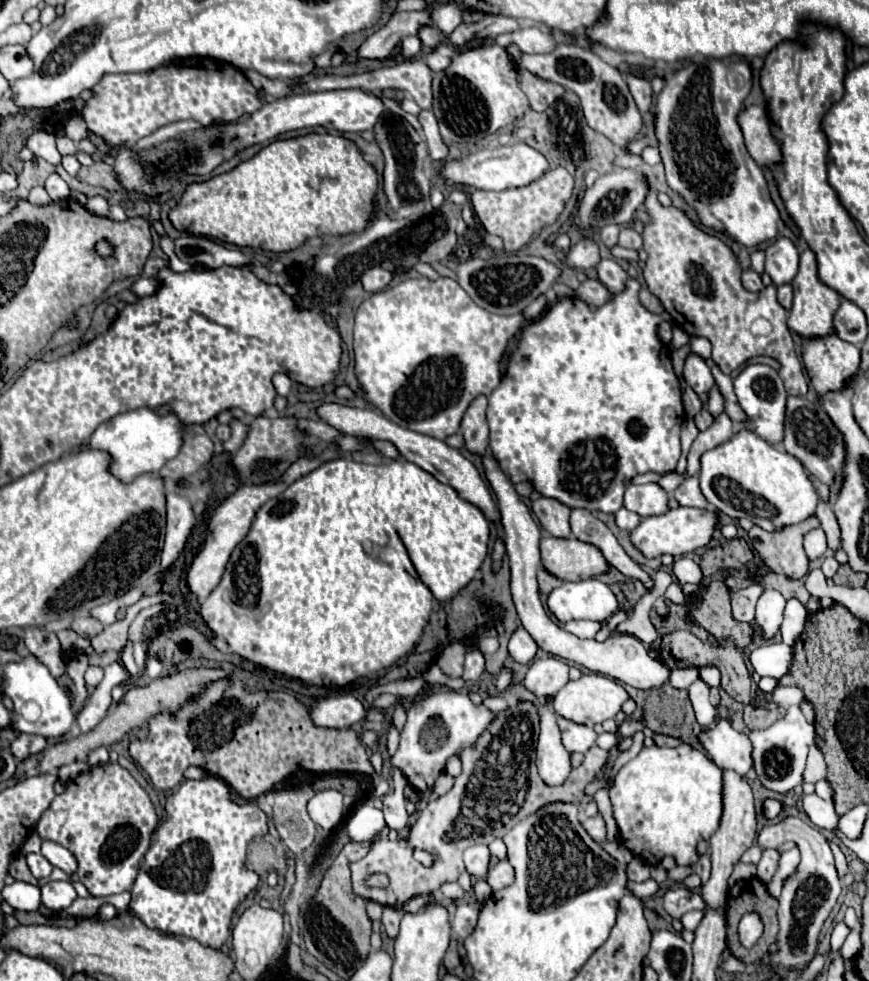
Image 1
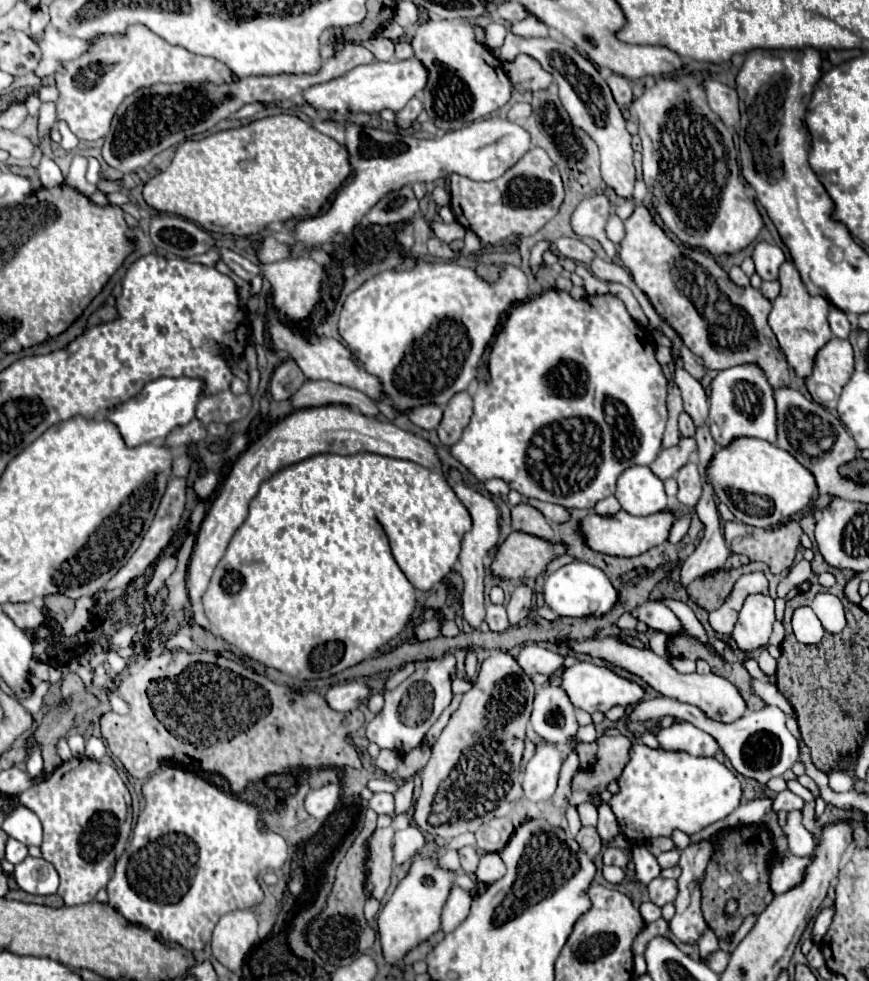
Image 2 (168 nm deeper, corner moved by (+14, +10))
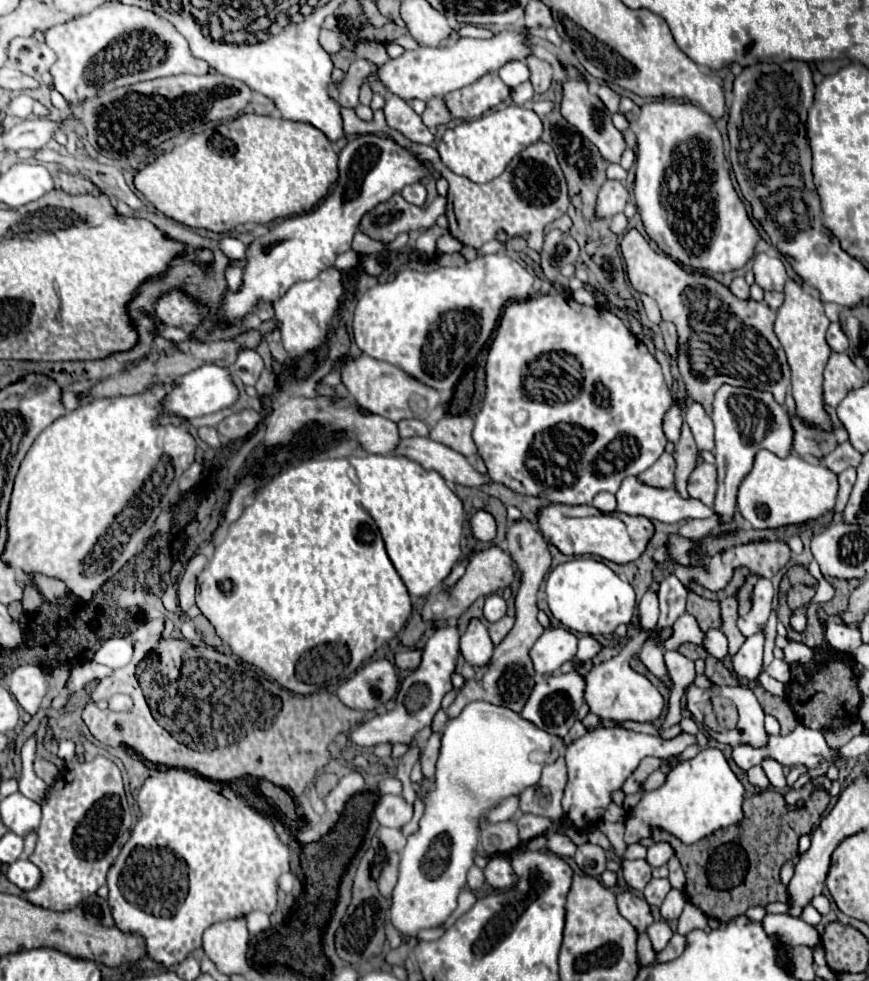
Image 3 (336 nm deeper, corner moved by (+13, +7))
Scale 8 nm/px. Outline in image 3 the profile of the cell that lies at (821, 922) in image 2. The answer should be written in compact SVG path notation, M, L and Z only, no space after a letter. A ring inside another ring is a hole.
M765 915L761 921L761 927L769 937L777 937L783 943L789 943L791 947L807 945L817 947L819 945L819 931L811 925L807 925L803 919L795 919L791 915Z

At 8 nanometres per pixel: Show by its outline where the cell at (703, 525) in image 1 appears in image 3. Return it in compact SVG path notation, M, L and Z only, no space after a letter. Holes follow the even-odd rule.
M559 503L539 511L539 529L565 555L597 555L613 563L631 563L639 559L655 533L647 517L631 517L621 511L603 515L591 505L569 507Z

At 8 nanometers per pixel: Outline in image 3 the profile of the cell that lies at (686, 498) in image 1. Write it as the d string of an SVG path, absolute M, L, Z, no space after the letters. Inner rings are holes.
M699 463L697 469L693 469L693 473L689 475L689 481L687 481L689 497L699 499L703 505L713 507L715 489L717 489L715 467L709 465L709 463Z

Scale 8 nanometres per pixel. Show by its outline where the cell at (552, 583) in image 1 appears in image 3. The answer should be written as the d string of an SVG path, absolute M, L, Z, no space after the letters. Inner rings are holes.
M503 617L503 619L499 619L497 623L487 625L489 635L491 635L491 641L493 641L495 645L499 645L499 643L505 639L505 635L511 631L513 623L515 623L515 617Z

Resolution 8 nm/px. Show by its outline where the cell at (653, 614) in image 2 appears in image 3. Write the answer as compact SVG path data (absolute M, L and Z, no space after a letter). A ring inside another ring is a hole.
M573 559L557 565L547 577L545 593L553 617L571 631L585 635L611 635L617 625L629 625L635 615L635 593L631 585L595 559Z

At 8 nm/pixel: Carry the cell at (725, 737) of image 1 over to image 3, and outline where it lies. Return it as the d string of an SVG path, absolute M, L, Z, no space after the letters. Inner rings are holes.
M605 727L591 729L587 735L573 741L565 753L567 775L569 775L565 795L563 795L565 817L577 829L591 827L593 823L599 821L605 807L611 803L611 791L621 789L623 781L633 773L633 769L643 757L651 755L659 759L675 759L689 745L699 745L697 737L691 733L679 733L673 739L663 739L659 735L645 735L645 733L623 731L623 729L605 729Z

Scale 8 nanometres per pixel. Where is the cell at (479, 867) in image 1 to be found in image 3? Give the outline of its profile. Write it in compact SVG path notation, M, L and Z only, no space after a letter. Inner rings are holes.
M473 865L469 869L469 875L467 875L467 883L469 883L469 889L479 889L483 885L485 877L483 877L483 869L479 869L477 865Z

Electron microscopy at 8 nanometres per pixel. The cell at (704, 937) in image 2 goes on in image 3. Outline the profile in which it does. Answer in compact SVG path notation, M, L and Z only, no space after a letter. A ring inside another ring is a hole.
M687 903L681 917L679 917L679 933L685 935L685 933L691 933L693 929L707 929L709 927L709 921L707 921L707 915L697 909L695 905Z

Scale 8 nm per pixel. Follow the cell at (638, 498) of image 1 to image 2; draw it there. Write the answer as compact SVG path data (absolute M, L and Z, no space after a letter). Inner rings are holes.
M632 466L618 478L616 498L634 516L650 516L668 510L664 484L648 466Z

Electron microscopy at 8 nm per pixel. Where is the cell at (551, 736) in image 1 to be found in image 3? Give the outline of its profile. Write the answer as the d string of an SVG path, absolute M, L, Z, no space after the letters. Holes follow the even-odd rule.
M563 755L553 761L553 765L545 765L541 779L537 785L531 785L521 793L521 811L533 813L533 815L545 815L555 821L555 825L561 823L563 811L561 811L561 797L567 783L567 771Z

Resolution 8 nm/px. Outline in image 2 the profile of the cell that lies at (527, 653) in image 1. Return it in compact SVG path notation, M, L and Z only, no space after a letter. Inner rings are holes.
M488 604L488 608L486 608L486 622L488 622L490 630L504 632L508 628L506 608L502 604Z

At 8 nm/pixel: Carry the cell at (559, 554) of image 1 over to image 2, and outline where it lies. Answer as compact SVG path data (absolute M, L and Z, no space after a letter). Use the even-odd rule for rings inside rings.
M510 532L510 536L498 546L494 560L490 562L490 574L500 580L536 578L542 574L554 558L564 554L562 544L544 542L530 534Z

